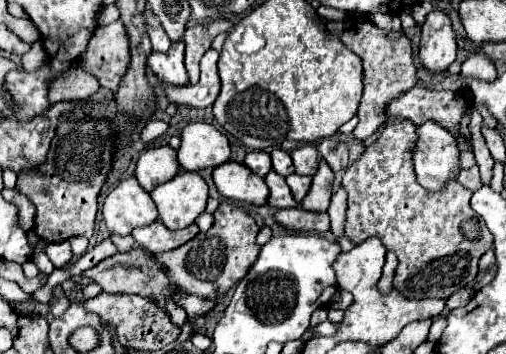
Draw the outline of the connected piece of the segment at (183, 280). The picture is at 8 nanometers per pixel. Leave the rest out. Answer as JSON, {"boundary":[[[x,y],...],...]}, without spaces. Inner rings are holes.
{"boundary":[[[222,202],[214,212],[214,224],[206,234],[198,234],[190,242],[182,244],[176,250],[154,254],[158,262],[164,264],[168,276],[174,284],[184,288],[188,294],[196,294],[202,298],[224,298],[226,292],[236,284],[256,262],[260,246],[256,244],[258,226],[252,216],[248,216],[238,206]]]}

